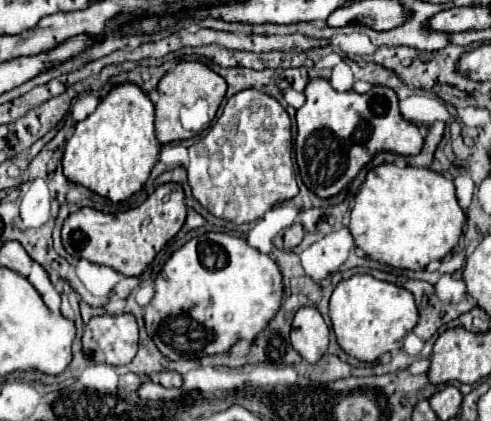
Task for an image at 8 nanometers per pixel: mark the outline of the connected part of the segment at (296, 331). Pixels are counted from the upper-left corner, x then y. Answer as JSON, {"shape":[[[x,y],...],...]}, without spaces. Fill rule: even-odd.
{"shape":[[[315,306],[299,308],[291,324],[291,346],[307,362],[317,362],[329,346],[329,326]]]}

